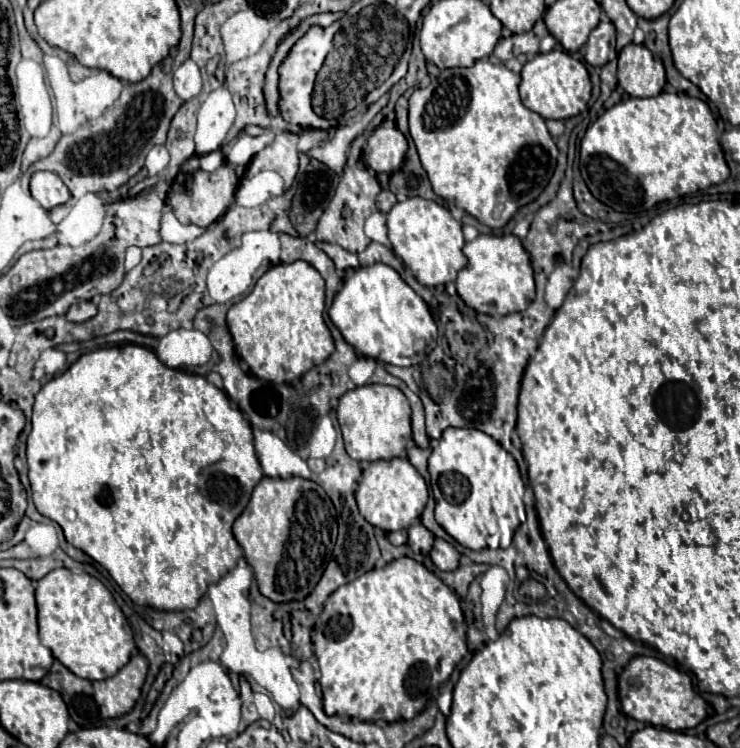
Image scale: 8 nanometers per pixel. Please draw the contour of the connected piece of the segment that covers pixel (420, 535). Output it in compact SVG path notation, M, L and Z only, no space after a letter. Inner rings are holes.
M417 521L417 523L413 523L411 527L409 527L409 541L407 541L407 545L415 551L415 553L421 553L421 555L427 555L429 551L431 551L431 545L433 545L435 537L433 537L433 533L421 523L421 521Z

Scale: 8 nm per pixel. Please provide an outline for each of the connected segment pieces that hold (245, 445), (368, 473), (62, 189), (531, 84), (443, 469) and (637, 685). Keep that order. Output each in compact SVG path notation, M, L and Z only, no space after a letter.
M139 345L105 347L85 353L63 375L51 379L41 387L41 391L35 395L31 433L27 437L27 463L29 463L30 489L37 511L59 523L67 543L81 549L83 553L93 557L101 567L105 567L109 575L117 581L117 585L135 603L151 605L161 611L175 611L175 607L179 609L197 607L207 587L219 581L243 557L243 551L231 533L231 525L249 503L255 483L263 479L263 471L253 447L251 425L241 415L241 411L231 405L227 393L211 385L201 375L189 375L179 369L167 367L157 359L153 351Z
M395 457L395 459L379 459L369 463L363 469L359 489L355 493L357 505L361 515L375 527L381 527L383 531L397 531L397 529L407 529L413 521L419 519L419 515L425 509L429 489L425 479L419 475L419 471L411 465L409 459L405 457Z
M37 171L31 177L31 195L45 209L53 209L71 199L67 185L55 173L47 173L47 171Z
M553 49L549 53L535 55L523 65L519 93L523 105L539 113L543 119L567 119L579 115L587 107L587 101L591 99L591 79L579 59Z
M447 427L432 449L429 457L429 473L431 473L431 489L435 497L435 519L437 523L463 547L469 549L507 548L513 541L515 529L526 520L524 504L525 483L519 475L517 461L511 453L507 453L499 441L489 437L479 429L457 429Z
M633 657L629 661L619 677L619 699L625 715L671 731L693 729L707 717L707 703L695 693L689 675L657 657Z

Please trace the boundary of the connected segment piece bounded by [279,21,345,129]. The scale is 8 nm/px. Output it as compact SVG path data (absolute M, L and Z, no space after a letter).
M341 21L333 23L327 29L321 27L311 27L309 33L305 37L301 37L295 47L291 49L289 57L283 61L283 65L279 67L279 77L281 77L281 101L279 101L279 109L283 113L283 119L289 121L291 125L299 125L299 127L319 127L319 129L329 129L333 125L341 125L345 117L337 119L325 119L319 117L313 107L311 107L311 93L313 93L313 85L315 85L315 75L319 73L327 53L333 48L333 37L337 31L341 31Z

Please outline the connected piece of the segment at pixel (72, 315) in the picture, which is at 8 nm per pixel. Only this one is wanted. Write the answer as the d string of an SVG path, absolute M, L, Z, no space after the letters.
M81 301L81 303L71 305L65 317L67 317L69 321L83 323L83 321L87 321L87 319L95 317L95 315L97 315L97 307L95 307L95 303L93 303L93 301Z

